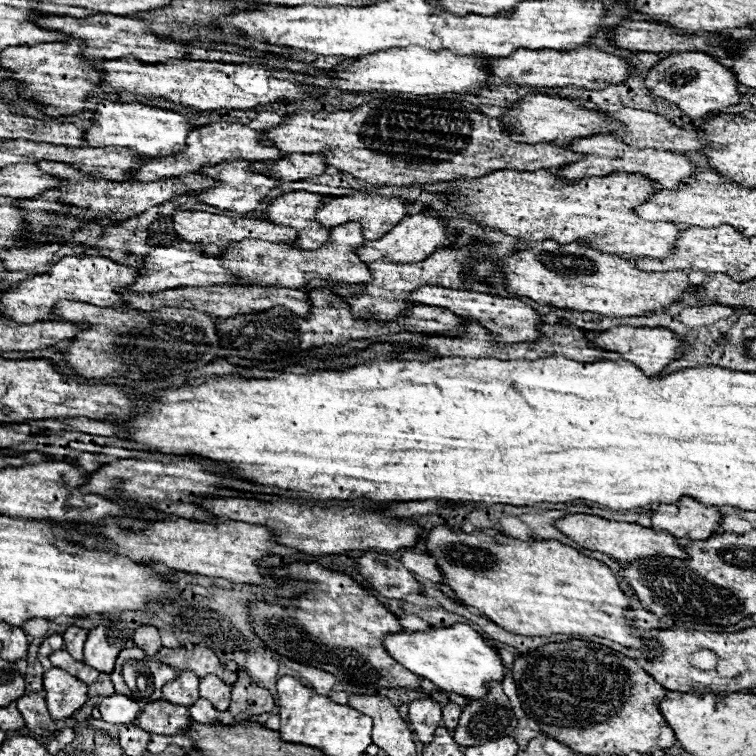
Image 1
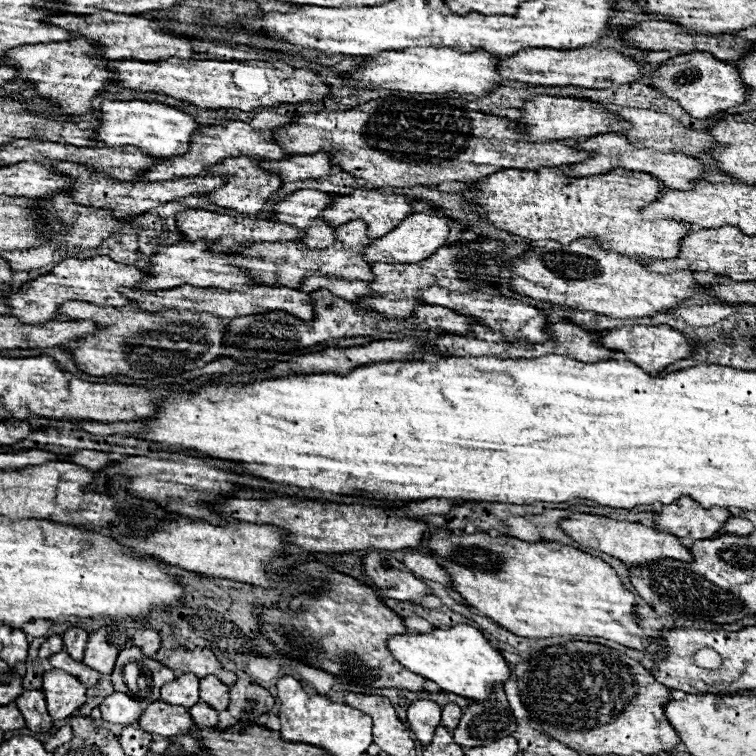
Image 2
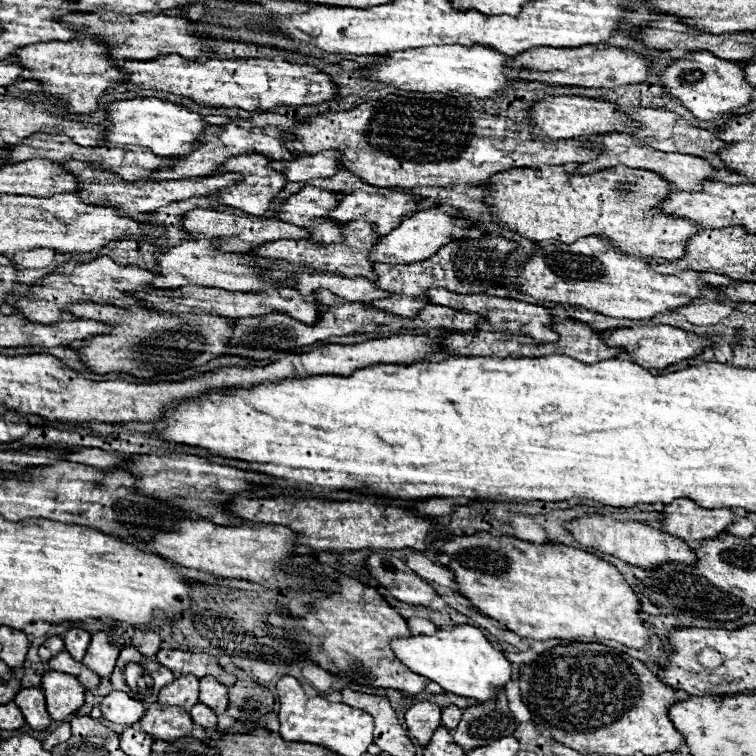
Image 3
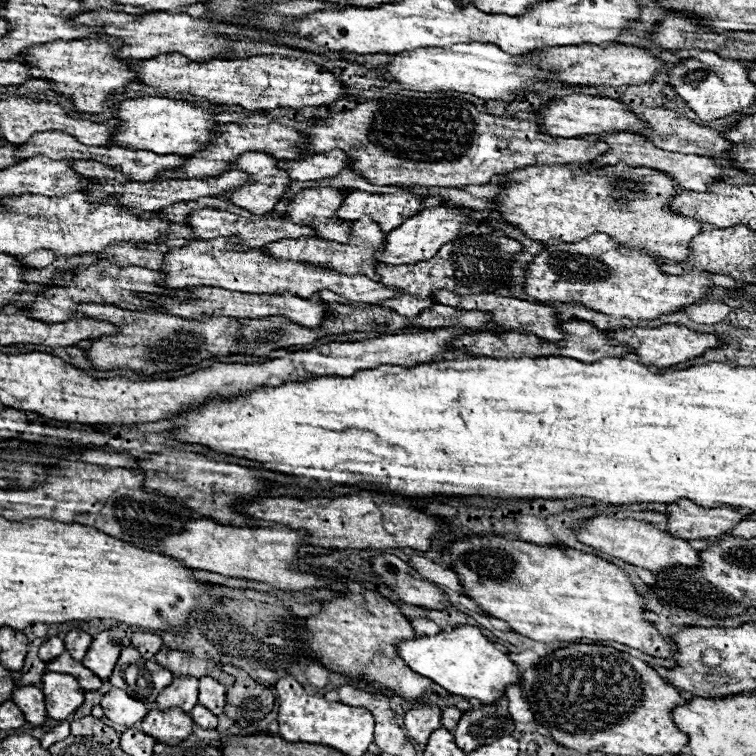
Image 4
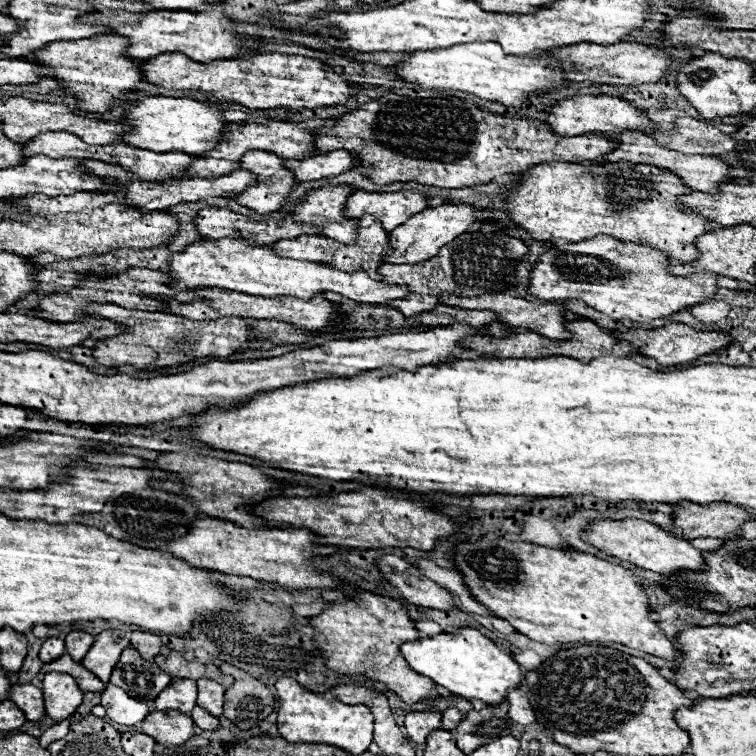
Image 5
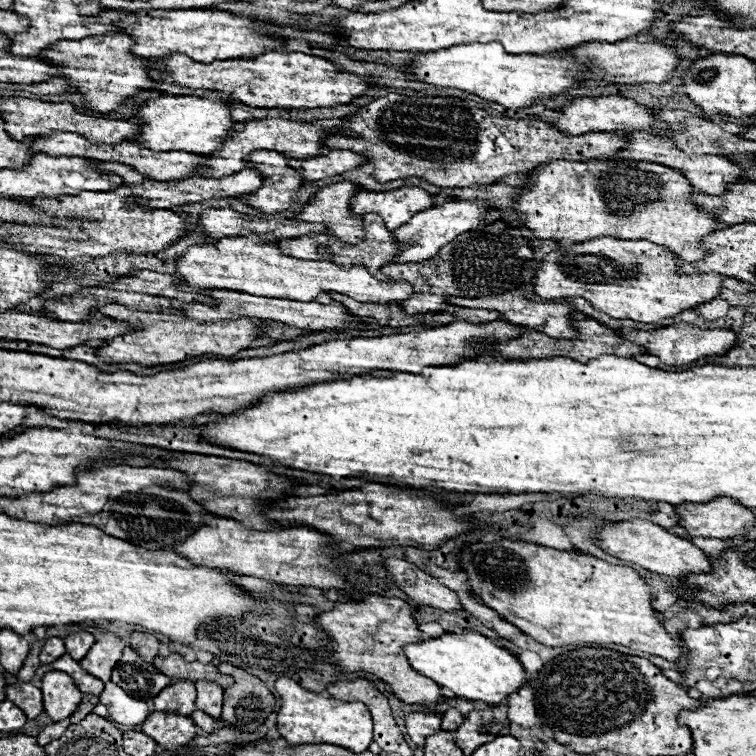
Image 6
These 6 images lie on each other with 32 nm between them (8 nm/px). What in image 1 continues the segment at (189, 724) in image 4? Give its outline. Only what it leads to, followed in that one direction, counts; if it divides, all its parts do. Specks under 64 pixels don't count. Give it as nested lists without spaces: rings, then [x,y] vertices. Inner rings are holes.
[[[166,700],[150,702],[142,708],[136,716],[134,724],[146,732],[176,736],[182,734],[190,726],[190,712],[188,708],[178,708],[178,704],[166,704]]]

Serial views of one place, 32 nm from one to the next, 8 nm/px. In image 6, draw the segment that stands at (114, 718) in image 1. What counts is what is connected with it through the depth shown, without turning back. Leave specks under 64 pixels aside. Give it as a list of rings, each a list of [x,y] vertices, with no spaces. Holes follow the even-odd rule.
[[[106,682],[106,688],[100,694],[100,702],[108,708],[108,716],[114,722],[126,724],[126,726],[134,726],[134,724],[144,722],[146,716],[152,712],[148,702],[130,698],[120,686],[116,686],[112,682]]]

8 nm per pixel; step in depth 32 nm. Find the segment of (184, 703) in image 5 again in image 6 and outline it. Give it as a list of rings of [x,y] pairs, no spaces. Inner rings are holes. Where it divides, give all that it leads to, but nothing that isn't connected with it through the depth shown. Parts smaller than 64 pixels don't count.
[[[174,680],[154,698],[154,710],[190,716],[194,712],[196,686],[192,680]]]

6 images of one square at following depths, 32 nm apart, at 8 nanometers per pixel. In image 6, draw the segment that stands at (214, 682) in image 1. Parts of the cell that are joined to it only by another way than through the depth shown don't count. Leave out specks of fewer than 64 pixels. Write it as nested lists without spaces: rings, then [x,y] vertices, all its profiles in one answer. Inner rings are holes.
[[[198,680],[196,682],[196,708],[204,710],[206,714],[210,714],[212,718],[220,718],[222,714],[222,694],[224,688],[218,684],[210,684],[208,680]]]

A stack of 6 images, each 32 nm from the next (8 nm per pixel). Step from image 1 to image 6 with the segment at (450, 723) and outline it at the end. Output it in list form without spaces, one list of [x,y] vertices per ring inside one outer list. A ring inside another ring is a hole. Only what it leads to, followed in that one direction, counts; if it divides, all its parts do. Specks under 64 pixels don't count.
[[[450,708],[442,716],[442,730],[450,730],[452,732],[462,724],[462,720],[464,720],[464,716],[456,708]]]

